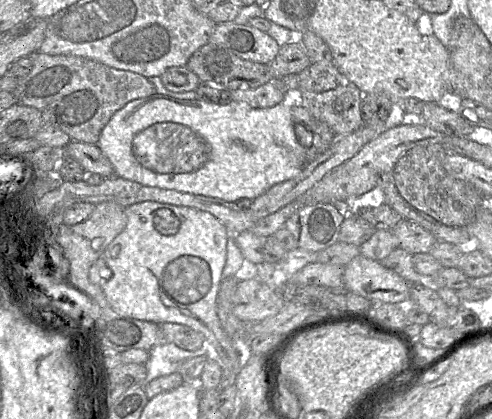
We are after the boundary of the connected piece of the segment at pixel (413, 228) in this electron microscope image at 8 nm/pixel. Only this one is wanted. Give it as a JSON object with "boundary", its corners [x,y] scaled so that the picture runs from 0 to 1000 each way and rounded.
{"boundary":[[[817,523],[793,549],[811,573],[811,592],[833,606],[872,604],[890,575],[870,549],[843,530]]]}

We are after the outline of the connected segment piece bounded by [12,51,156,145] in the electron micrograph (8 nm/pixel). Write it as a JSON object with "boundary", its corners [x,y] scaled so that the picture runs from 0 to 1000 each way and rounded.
{"boundary":[[[71,124],[61,134],[65,162],[45,186],[35,189],[35,203],[24,220],[33,246],[75,260],[93,298],[108,298],[132,315],[144,337],[197,346],[203,317],[230,272],[260,243],[297,234],[317,222],[307,193],[274,172],[242,167],[205,148],[150,131],[100,131]]]}

